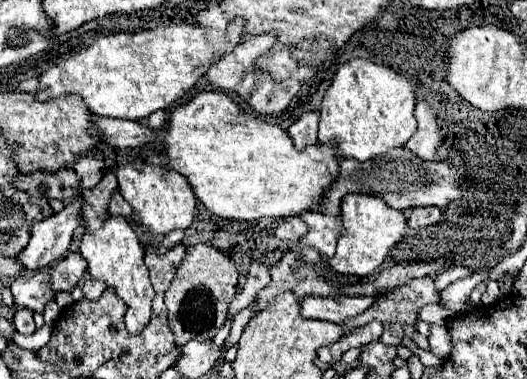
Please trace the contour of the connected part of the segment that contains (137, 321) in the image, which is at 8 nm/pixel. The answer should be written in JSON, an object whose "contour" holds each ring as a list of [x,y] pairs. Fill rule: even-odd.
{"contour":[[[109,216],[103,222],[101,230],[83,234],[79,252],[87,260],[87,272],[91,274],[91,278],[105,282],[127,304],[127,312],[125,312],[127,332],[139,334],[151,318],[151,300],[155,292],[149,280],[149,270],[143,264],[143,248],[137,240],[135,230],[129,228],[129,222],[125,218]]]}

